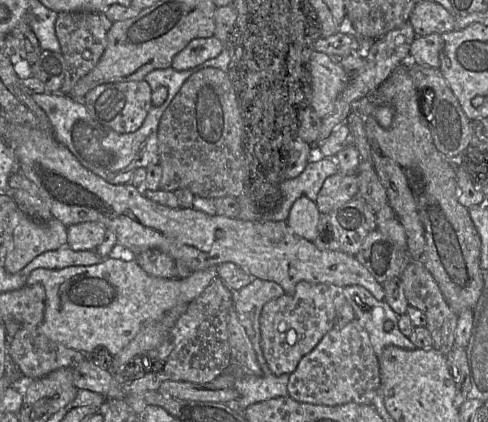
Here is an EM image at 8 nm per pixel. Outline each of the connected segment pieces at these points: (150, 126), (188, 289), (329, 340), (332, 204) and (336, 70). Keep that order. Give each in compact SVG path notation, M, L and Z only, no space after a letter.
M224 48L221 53L210 60L188 70L175 70L171 67L156 69L149 72L144 80L151 90L166 87L168 95L166 101L159 107L151 107L142 126L132 133L119 134L100 126L89 114L84 103L64 94L33 94L32 100L45 113L51 128L52 135L57 142L66 146L79 163L93 172L104 181L113 185L130 184L134 170L147 168L159 164L158 126L160 119L180 90L183 83L195 72L205 68L217 68L227 72L230 62L228 50Z
M106 258L92 266L71 266L60 270L35 269L26 286L40 284L45 289L45 310L42 332L52 341L85 355L96 348L105 348L110 355L121 352L139 333L144 324L153 323L178 305L188 305L217 277L217 267L194 271L182 279L166 279L148 275L135 261Z
M355 319L343 328L332 328L299 362L288 381L288 395L314 405L339 406L354 402L372 405L381 386L380 363L368 332Z
M337 173L330 176L324 181L315 201L320 215L327 214L358 197L358 190L356 173Z
M316 51L311 57L310 70L313 89L311 107L323 119L333 112L335 102L348 85L351 76L337 59Z

